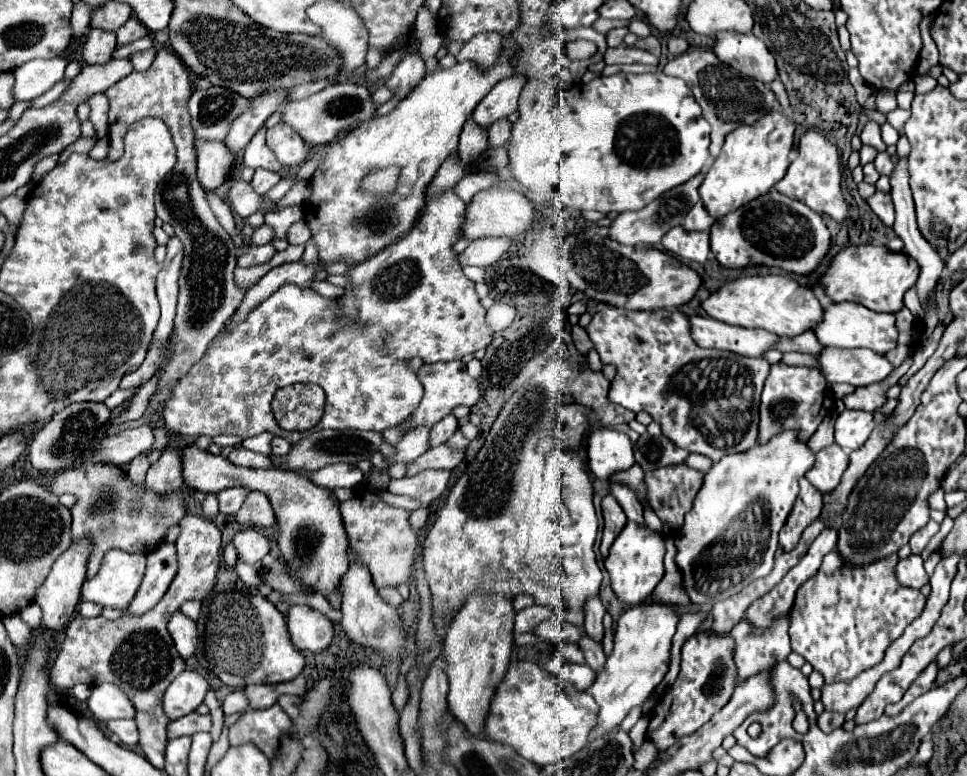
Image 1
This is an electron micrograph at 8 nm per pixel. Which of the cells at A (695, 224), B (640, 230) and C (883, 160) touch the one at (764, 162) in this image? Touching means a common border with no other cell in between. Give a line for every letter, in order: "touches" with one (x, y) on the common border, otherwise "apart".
A: touches (707, 211)
B: touches (697, 189)
C: apart

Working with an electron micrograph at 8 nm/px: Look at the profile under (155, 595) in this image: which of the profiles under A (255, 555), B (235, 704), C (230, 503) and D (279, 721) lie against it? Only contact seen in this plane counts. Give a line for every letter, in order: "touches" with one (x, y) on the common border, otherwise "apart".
A: apart
B: apart
C: apart
D: apart

